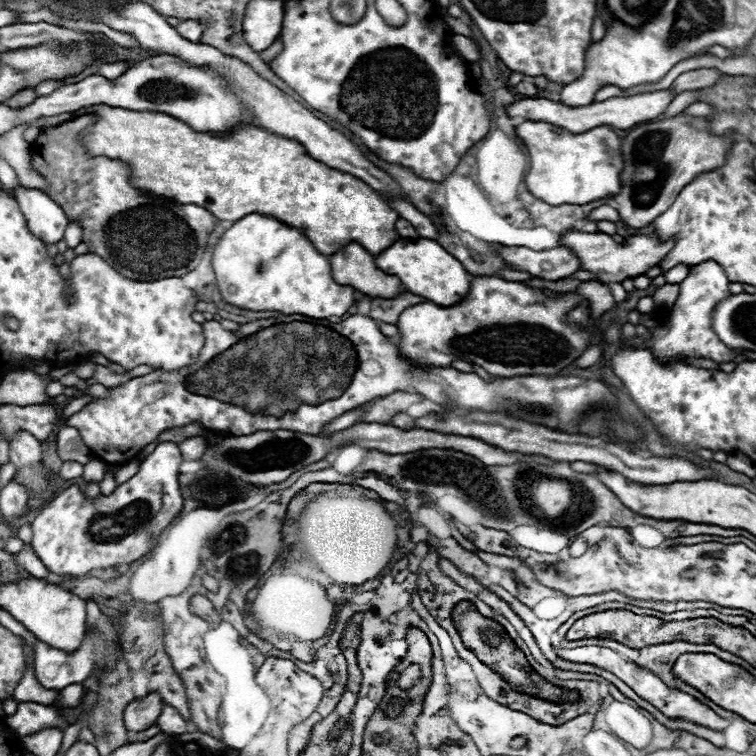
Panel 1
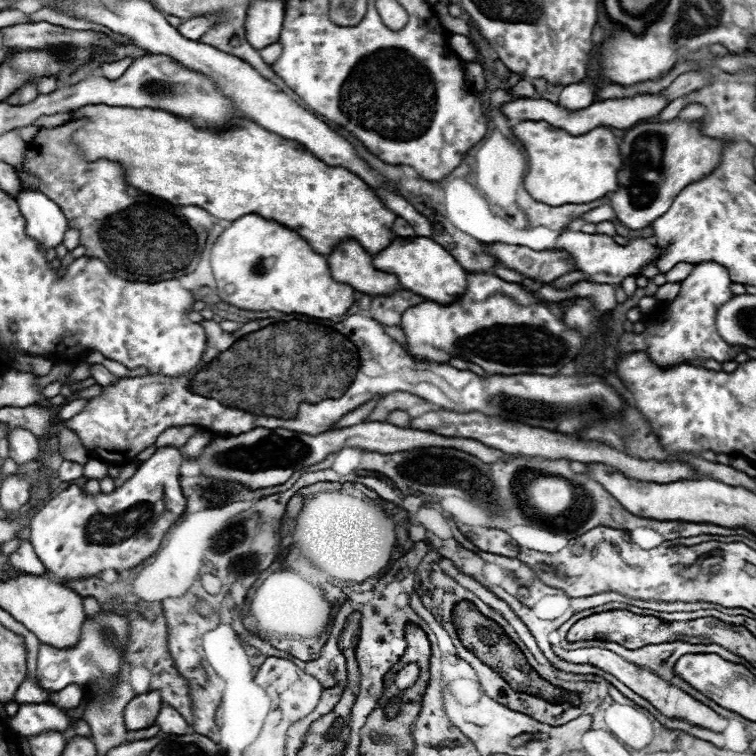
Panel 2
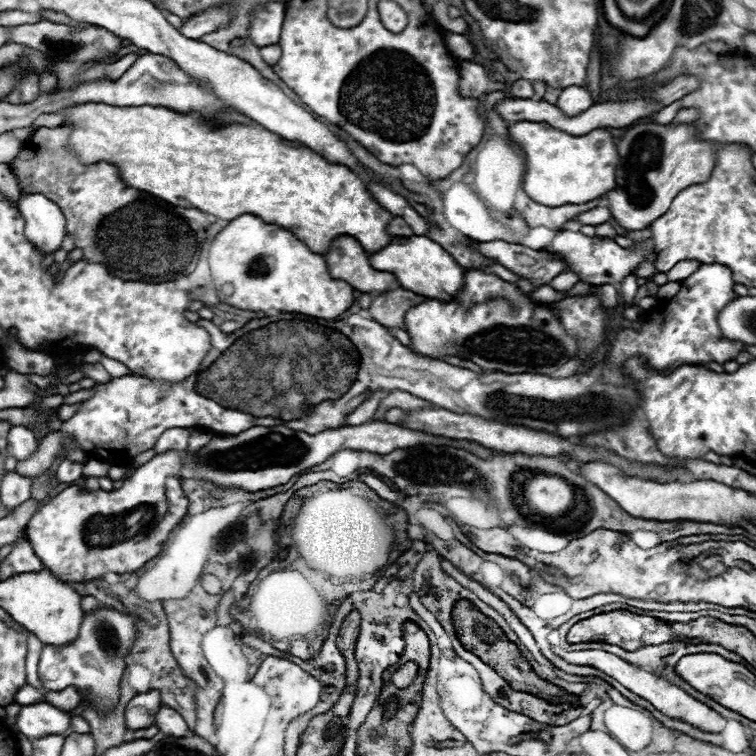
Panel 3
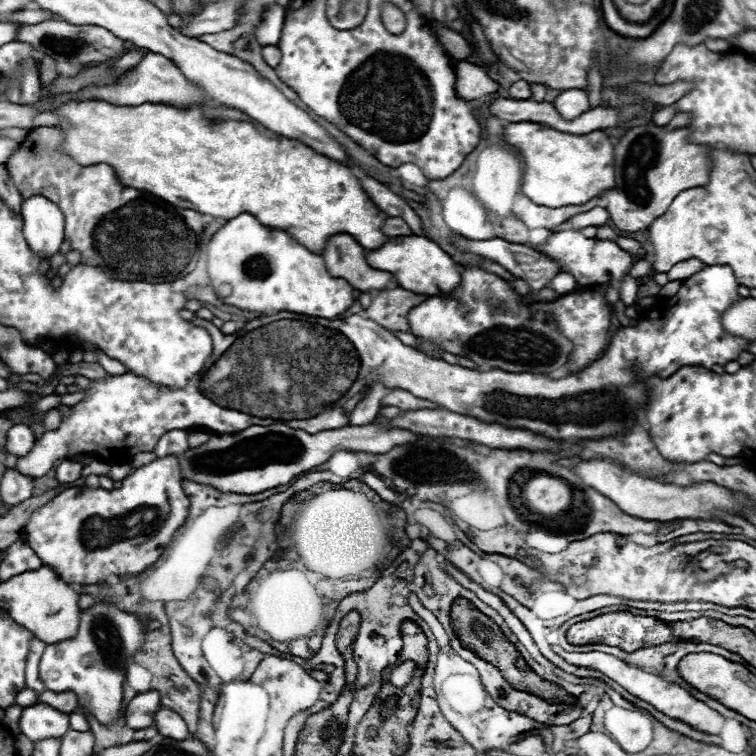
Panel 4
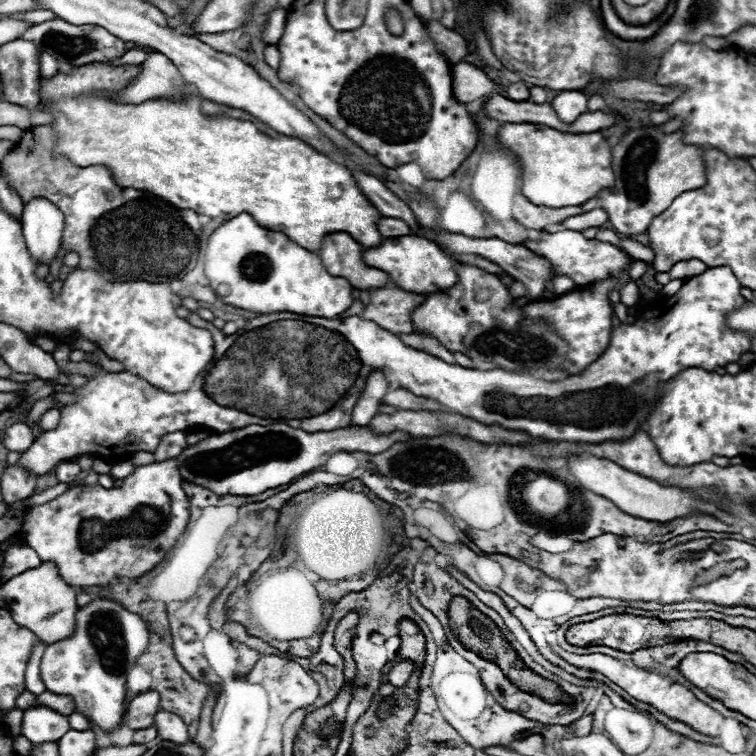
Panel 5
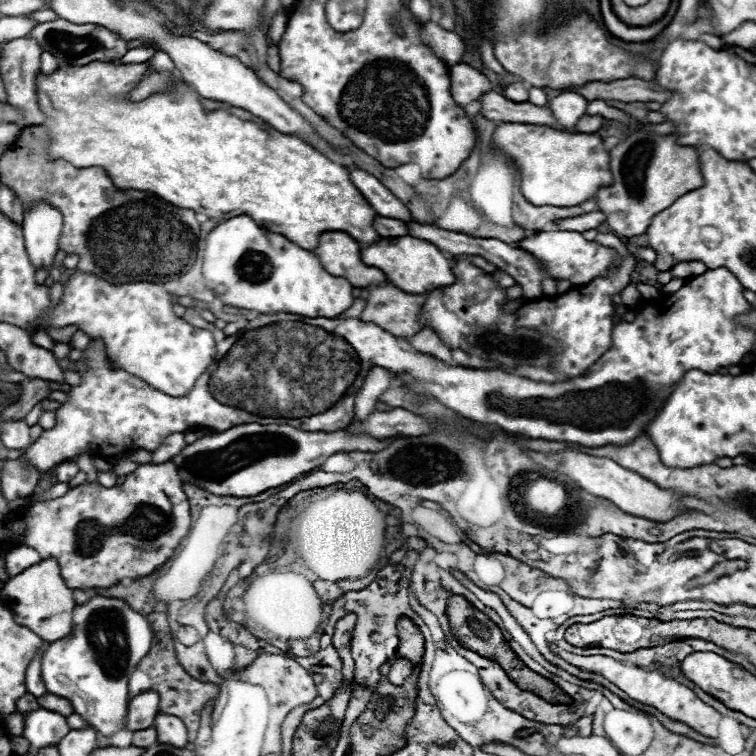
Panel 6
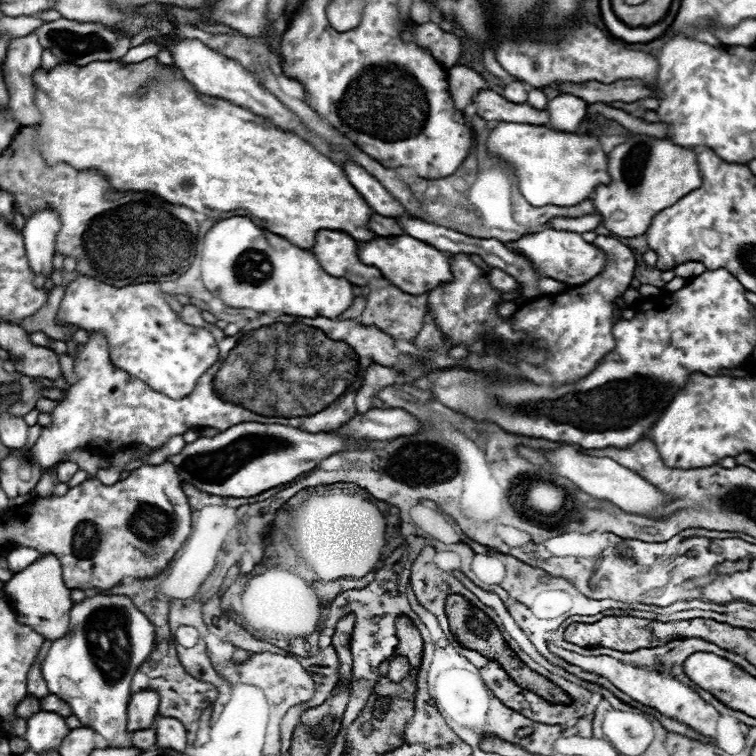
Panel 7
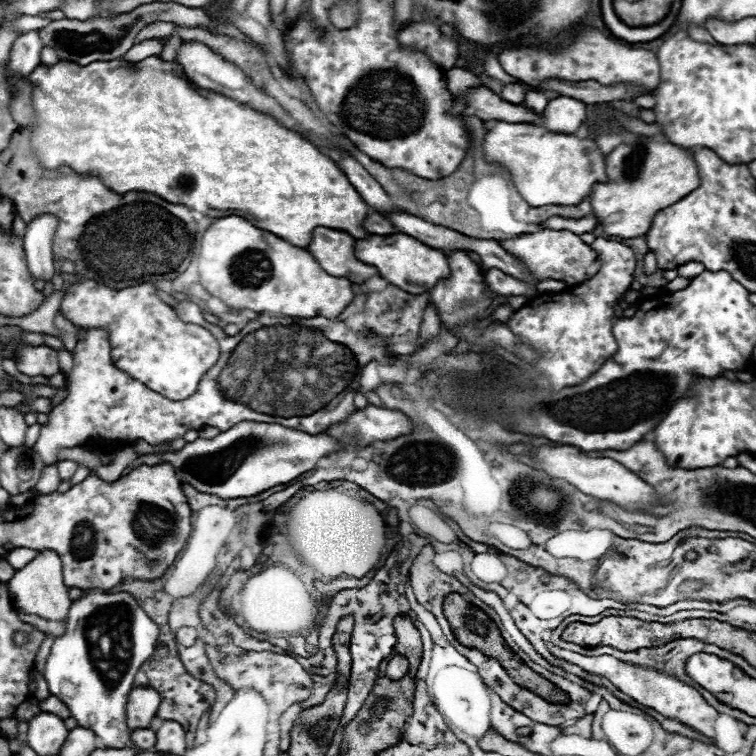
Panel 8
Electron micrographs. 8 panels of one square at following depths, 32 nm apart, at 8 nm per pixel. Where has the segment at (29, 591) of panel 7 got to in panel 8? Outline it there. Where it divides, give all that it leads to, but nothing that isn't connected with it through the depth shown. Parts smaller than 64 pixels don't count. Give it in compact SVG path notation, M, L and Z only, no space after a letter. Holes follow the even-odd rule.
M38 552L38 556L30 564L26 564L22 570L16 570L16 574L8 580L8 590L12 604L18 610L18 618L22 618L22 622L36 626L46 636L58 638L64 634L66 616L72 600L68 598L68 588L62 580L62 562L56 552Z

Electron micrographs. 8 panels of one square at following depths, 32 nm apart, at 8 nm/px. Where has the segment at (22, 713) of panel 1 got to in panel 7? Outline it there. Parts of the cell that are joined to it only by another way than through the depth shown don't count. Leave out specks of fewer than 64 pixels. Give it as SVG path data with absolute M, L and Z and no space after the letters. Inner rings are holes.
M40 710L26 720L24 738L28 740L30 748L38 754L46 750L58 750L68 732L70 728L66 726L66 720L60 714Z

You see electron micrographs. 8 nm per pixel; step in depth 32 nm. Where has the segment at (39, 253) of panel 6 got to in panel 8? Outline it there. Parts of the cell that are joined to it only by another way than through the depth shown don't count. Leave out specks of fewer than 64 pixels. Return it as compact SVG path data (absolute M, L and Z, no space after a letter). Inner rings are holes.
M40 214L26 226L24 254L28 270L34 278L52 280L54 276L52 238L56 228L58 228L58 218L54 214Z

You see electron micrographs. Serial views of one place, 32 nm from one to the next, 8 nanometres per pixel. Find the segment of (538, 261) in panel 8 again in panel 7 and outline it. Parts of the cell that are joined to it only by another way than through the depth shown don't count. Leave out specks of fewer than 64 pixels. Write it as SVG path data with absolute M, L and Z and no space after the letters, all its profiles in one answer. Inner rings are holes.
M542 230L536 234L526 234L516 242L508 242L506 246L510 246L514 252L528 256L540 276L554 278L570 286L580 286L592 280L606 266L606 258L602 258L604 250L598 250L594 244L586 242L578 232L568 232L568 230Z

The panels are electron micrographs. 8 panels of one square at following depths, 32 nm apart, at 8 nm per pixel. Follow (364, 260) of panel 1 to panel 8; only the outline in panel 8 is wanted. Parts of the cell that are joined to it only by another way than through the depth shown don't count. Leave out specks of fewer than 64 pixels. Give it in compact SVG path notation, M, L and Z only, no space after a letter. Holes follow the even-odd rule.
M316 228L314 240L306 250L312 252L312 256L330 276L342 276L354 284L362 284L368 278L378 276L378 270L356 258L354 242L356 240L350 238L350 234L346 232Z

